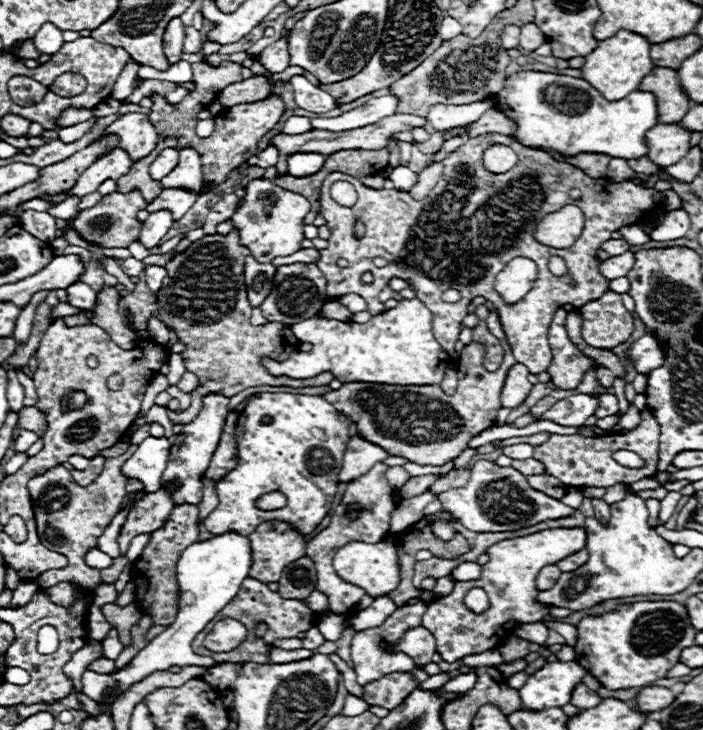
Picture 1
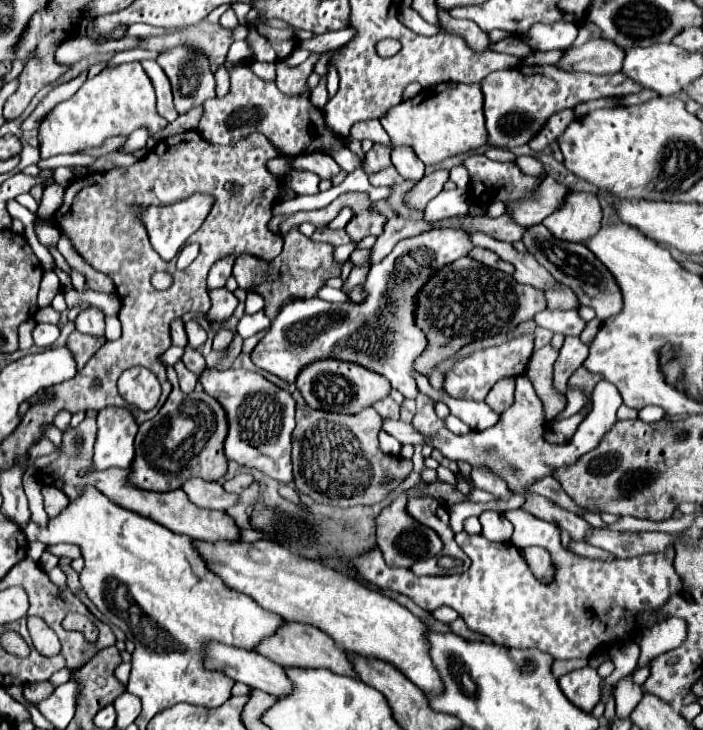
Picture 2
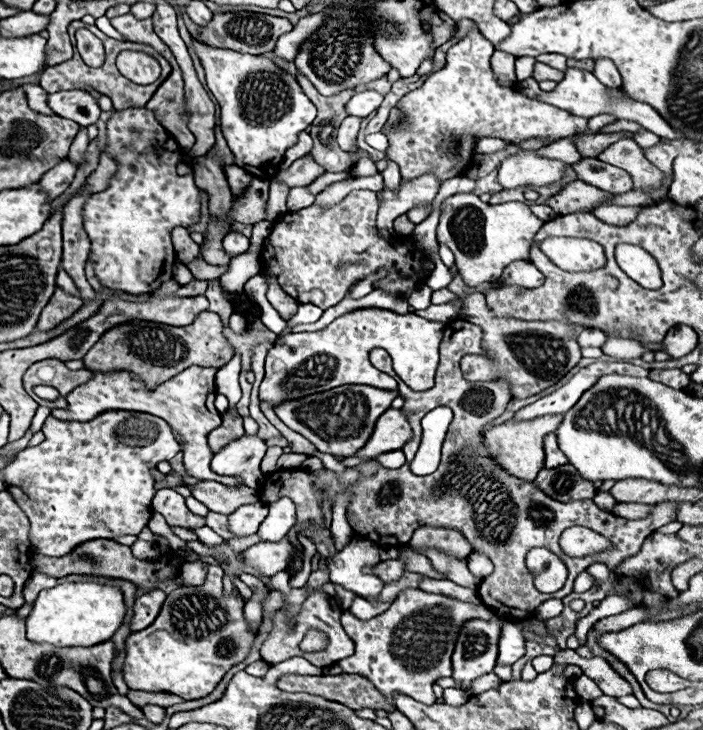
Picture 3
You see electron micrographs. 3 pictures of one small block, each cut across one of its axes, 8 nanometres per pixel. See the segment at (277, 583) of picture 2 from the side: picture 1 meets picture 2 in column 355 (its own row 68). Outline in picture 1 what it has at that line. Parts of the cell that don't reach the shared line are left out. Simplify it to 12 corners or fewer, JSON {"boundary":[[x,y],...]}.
{"boundary":[[620,30],[584,58],[582,78],[608,100],[654,68],[650,42]]}

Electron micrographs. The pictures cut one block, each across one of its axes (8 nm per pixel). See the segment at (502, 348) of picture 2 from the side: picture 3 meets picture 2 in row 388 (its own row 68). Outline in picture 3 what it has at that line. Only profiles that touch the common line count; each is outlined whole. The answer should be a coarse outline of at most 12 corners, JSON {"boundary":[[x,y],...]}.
{"boundary":[[474,28],[400,98],[386,156],[412,180],[470,166],[474,144],[588,130],[498,86]]}

